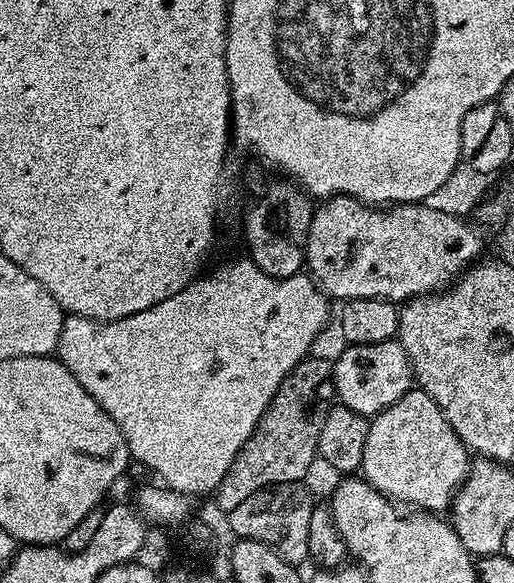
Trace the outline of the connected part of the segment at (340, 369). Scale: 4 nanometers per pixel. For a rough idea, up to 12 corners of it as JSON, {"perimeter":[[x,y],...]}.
{"perimeter":[[399,340],[348,345],[335,400],[373,418],[413,388]]}

